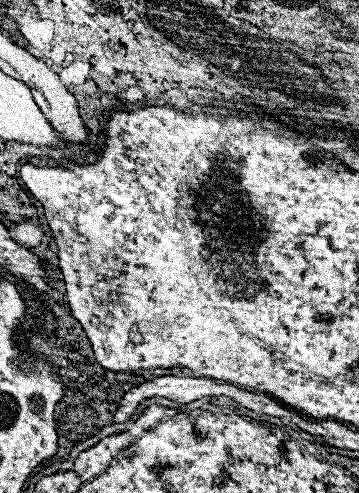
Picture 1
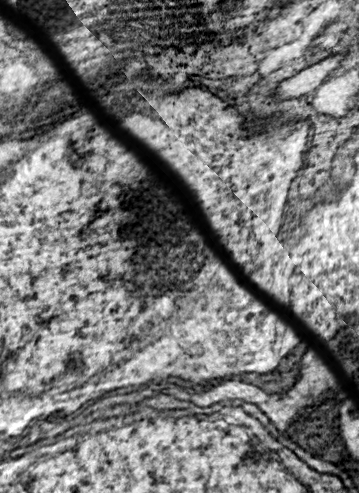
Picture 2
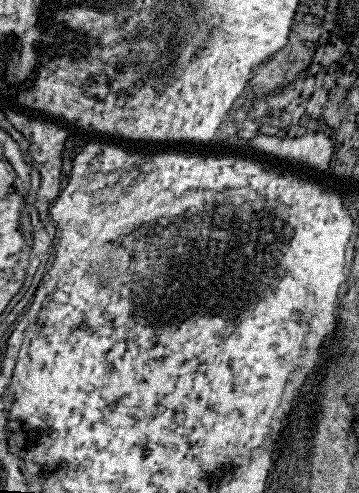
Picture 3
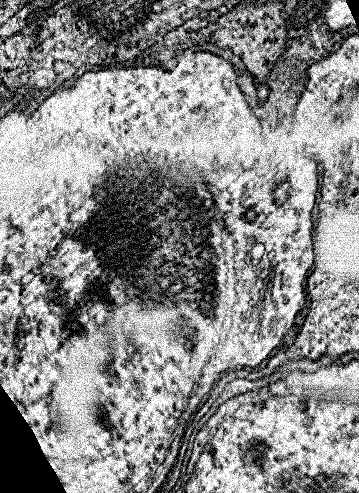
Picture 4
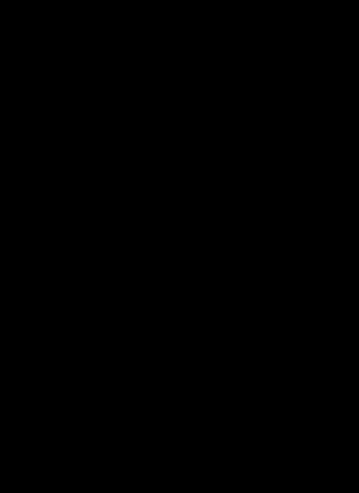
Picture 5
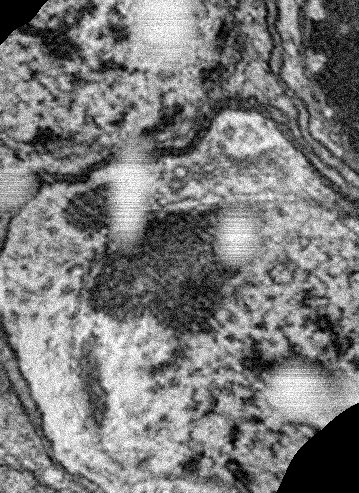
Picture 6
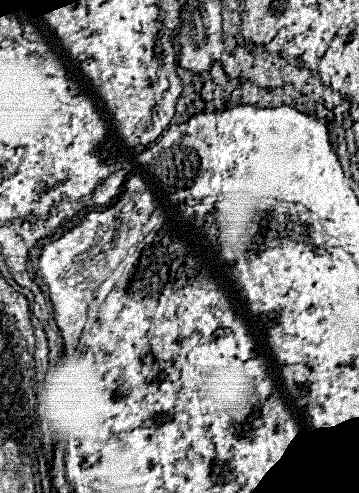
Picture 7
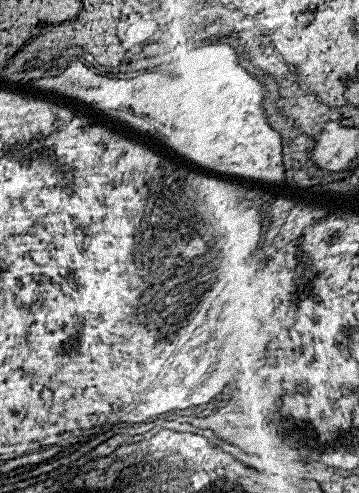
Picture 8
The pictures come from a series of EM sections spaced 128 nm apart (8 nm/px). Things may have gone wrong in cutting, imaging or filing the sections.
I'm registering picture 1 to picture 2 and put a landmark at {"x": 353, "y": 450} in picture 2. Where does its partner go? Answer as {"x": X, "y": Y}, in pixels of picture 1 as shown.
{"x": 37, "y": 447}

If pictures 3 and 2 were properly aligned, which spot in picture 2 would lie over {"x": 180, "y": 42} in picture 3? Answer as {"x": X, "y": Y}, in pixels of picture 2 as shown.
{"x": 356, "y": 277}

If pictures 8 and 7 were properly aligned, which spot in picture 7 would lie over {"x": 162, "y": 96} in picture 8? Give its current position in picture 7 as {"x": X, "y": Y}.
{"x": 343, "y": 204}

